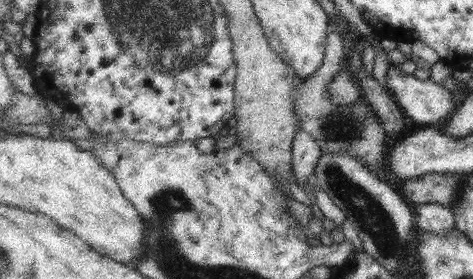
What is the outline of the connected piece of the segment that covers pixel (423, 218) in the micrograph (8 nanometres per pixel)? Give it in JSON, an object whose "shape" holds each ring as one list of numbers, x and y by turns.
{"shape":[[440,203,412,204,418,228,434,234,448,234,456,230,454,208]]}

